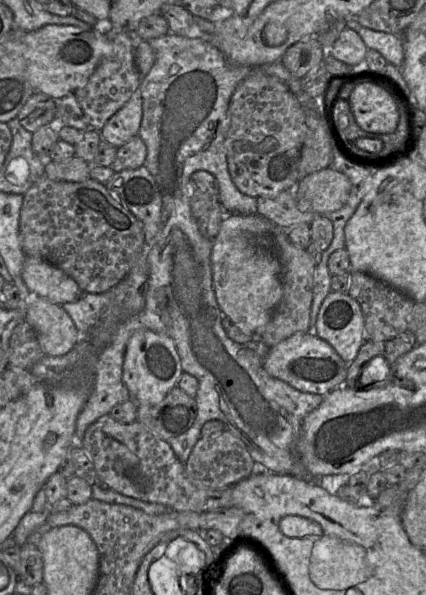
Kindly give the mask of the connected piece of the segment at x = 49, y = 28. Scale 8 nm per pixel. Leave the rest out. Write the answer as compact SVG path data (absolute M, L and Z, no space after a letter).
M45 25L22 38L26 78L36 92L57 100L83 87L104 56L106 35L94 27L81 29L68 25Z

